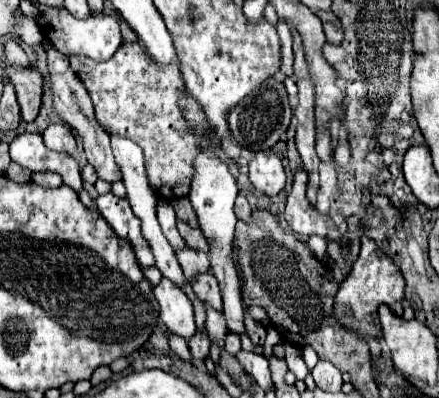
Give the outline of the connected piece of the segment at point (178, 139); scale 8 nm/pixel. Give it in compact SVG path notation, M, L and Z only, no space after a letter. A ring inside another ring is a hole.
M135 43L121 45L105 63L95 63L87 57L71 57L71 69L89 91L97 121L107 131L127 137L143 149L147 179L155 193L165 201L185 197L191 185L197 141L195 131L183 123L181 109L177 109L179 89L185 87L179 65L159 65L139 43Z

